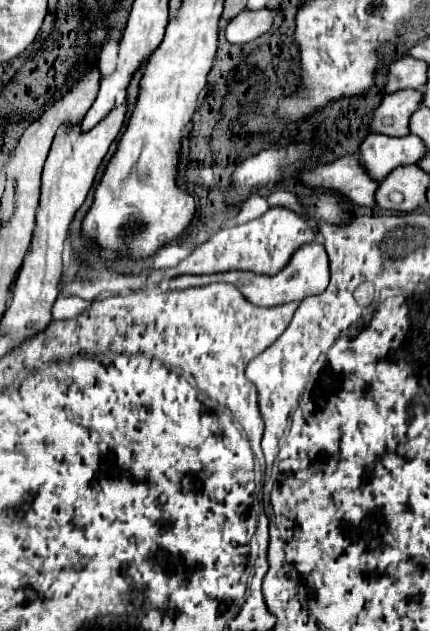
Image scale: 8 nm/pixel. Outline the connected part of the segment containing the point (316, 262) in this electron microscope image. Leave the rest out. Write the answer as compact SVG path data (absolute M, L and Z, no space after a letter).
M315 240L311 244L303 244L295 250L295 254L291 256L291 260L287 262L287 266L283 270L279 270L275 276L261 276L261 274L253 274L253 272L219 272L219 274L209 274L209 276L175 276L169 280L169 290L185 290L191 286L207 286L211 282L227 282L233 284L243 296L245 300L249 300L255 306L263 306L263 308L271 308L271 306L279 306L279 304L287 304L287 302L301 302L303 298L311 296L311 294L319 294L327 288L329 284L329 262L327 262L327 252L325 246Z

